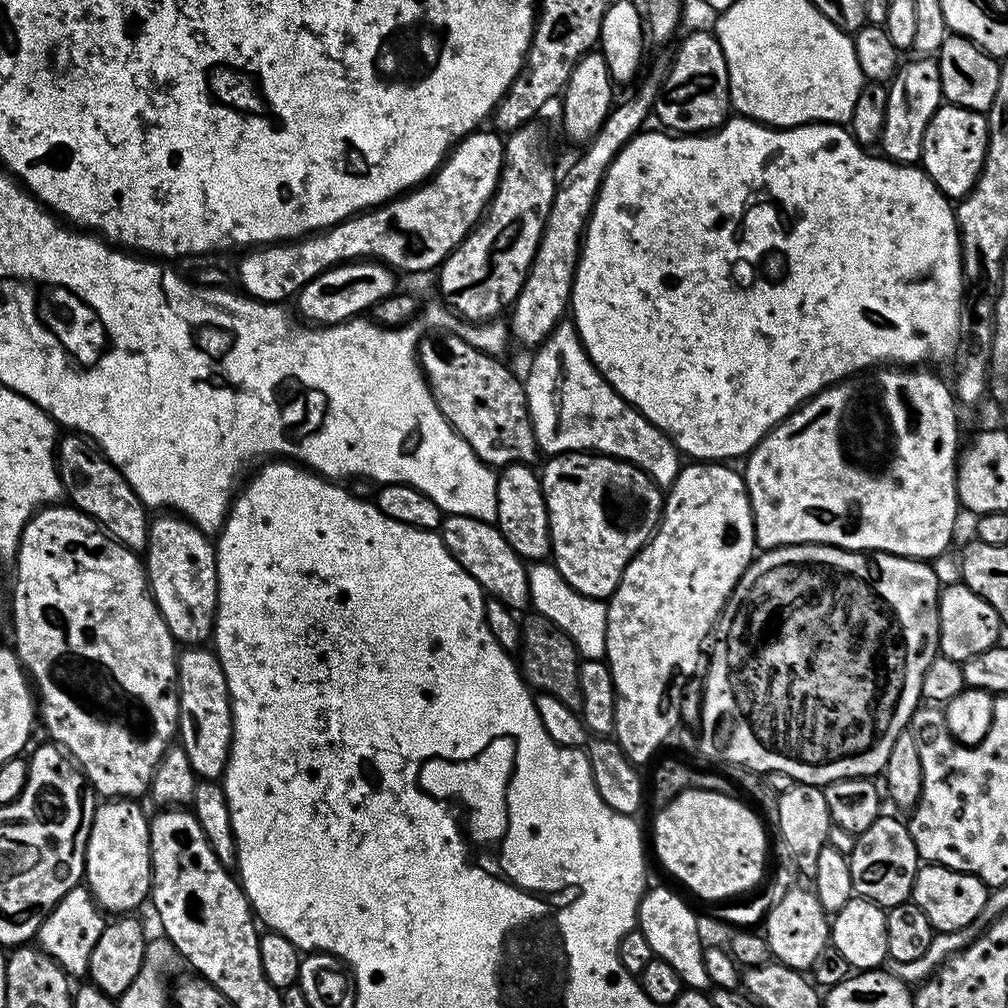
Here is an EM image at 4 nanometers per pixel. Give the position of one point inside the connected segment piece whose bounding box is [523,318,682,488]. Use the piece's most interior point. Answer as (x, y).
(572, 407)

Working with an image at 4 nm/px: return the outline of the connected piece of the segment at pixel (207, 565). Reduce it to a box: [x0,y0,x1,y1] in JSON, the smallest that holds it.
[147,514,216,642]

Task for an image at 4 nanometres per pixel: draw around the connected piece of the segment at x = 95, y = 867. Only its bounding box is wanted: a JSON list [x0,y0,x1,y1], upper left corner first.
[84,798,152,892]

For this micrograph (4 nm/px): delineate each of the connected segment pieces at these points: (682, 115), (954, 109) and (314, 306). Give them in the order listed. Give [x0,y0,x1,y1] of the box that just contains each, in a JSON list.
[[654,31,729,134],[919,102,988,198],[298,262,397,326]]

